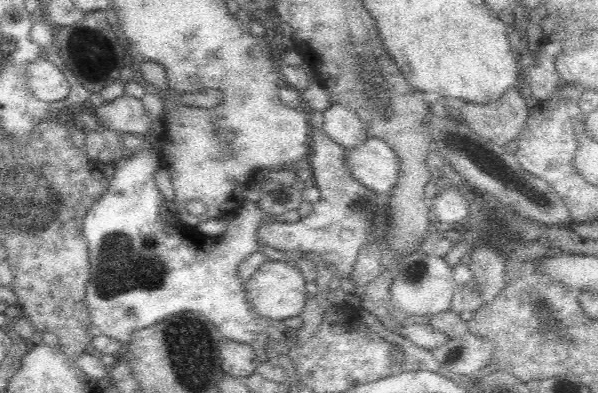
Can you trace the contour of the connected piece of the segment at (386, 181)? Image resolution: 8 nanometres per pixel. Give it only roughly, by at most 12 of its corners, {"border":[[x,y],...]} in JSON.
{"border":[[378,137],[345,148],[347,170],[373,193],[388,193],[399,173]]}

